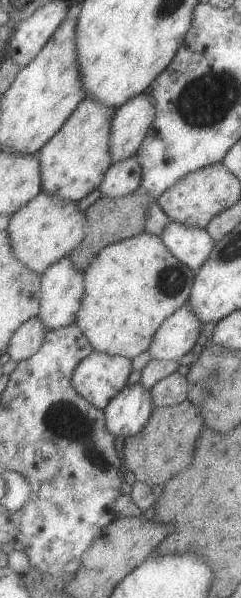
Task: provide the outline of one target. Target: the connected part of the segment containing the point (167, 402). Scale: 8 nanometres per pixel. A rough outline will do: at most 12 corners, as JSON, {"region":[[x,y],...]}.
{"region":[[173,372],[150,390],[153,407],[187,400],[187,377]]}

